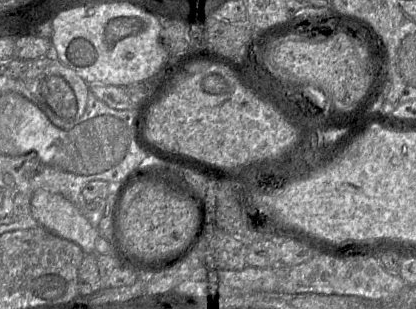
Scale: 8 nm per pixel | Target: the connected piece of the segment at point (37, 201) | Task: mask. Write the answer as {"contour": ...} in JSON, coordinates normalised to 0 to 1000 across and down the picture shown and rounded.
{"contour":[[[87,612],[72,670],[96,735],[190,793],[204,822],[231,822],[233,741],[147,628]]]}

